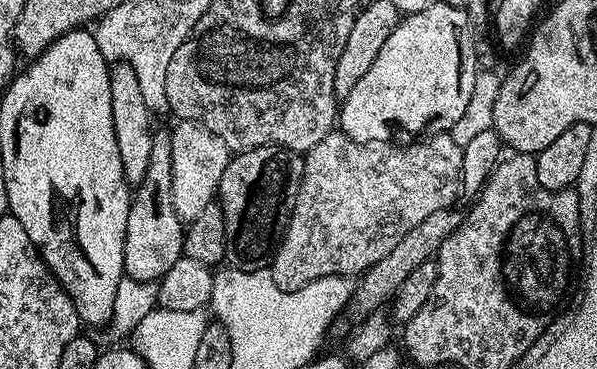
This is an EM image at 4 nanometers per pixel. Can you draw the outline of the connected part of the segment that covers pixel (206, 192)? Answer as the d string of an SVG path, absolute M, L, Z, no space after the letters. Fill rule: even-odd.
M178 121L177 127L172 127L169 139L171 140L171 200L175 204L175 212L181 218L182 223L188 224L203 212L203 208L214 205L219 188L219 180L223 180L223 172L227 168L231 157L231 151L219 136L207 132L195 122Z

